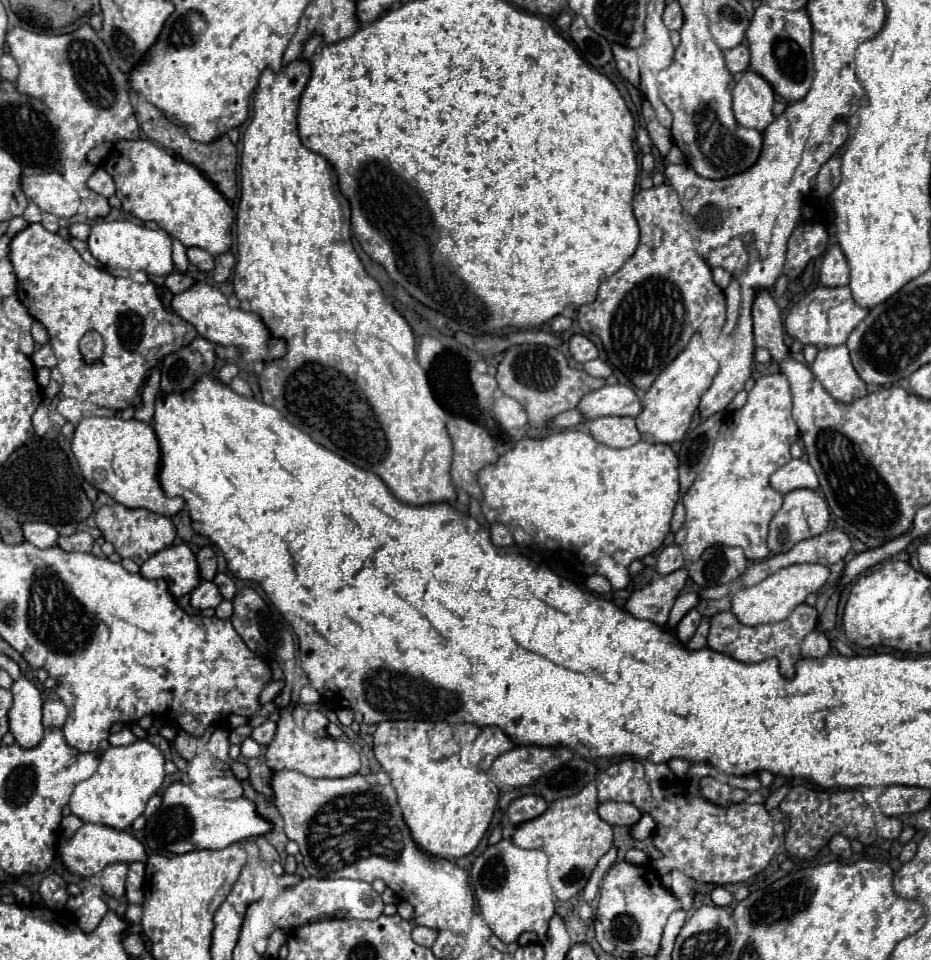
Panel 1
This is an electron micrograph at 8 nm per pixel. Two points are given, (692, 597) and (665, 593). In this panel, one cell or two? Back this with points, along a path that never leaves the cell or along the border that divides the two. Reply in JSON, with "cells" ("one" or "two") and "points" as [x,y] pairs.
{"cells":"two","points":[[667,627],[669,622],[669,615],[671,609],[673,608],[674,602],[677,600],[677,597],[686,589]]}

